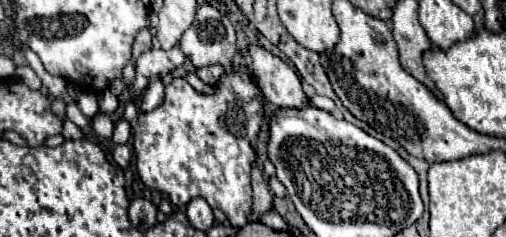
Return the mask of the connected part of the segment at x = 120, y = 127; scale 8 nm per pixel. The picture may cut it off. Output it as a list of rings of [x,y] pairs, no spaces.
[[[120,119],[115,125],[112,141],[117,144],[126,144],[132,136],[130,123],[126,119]]]

